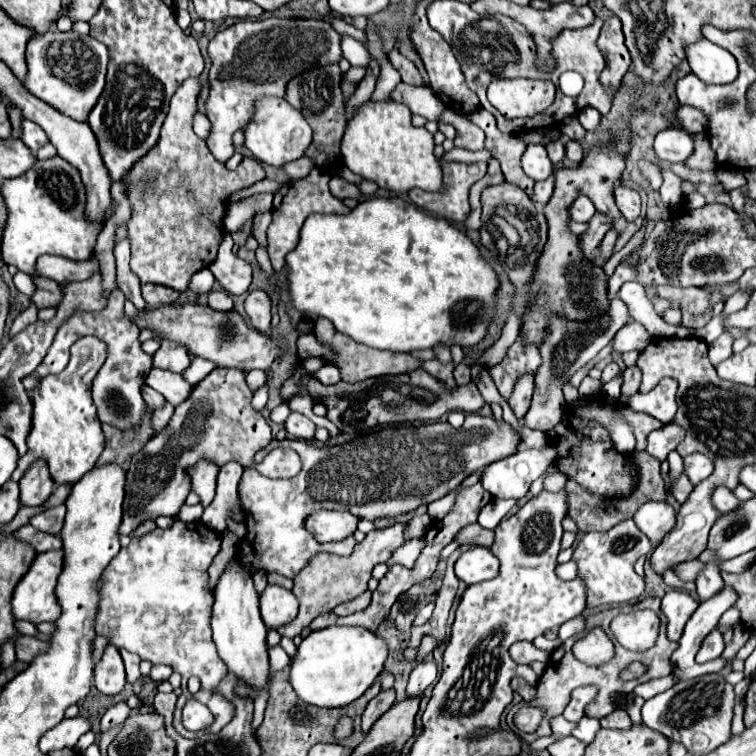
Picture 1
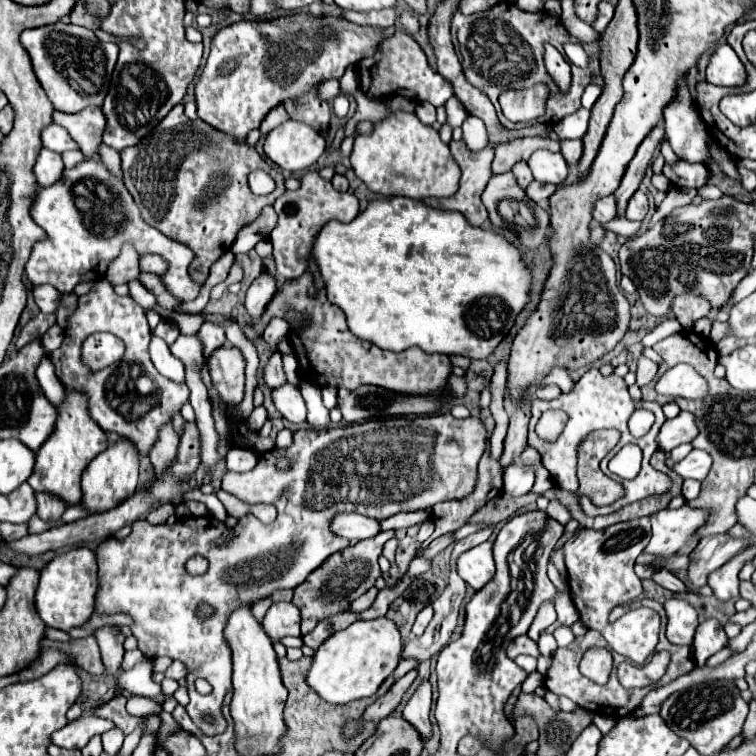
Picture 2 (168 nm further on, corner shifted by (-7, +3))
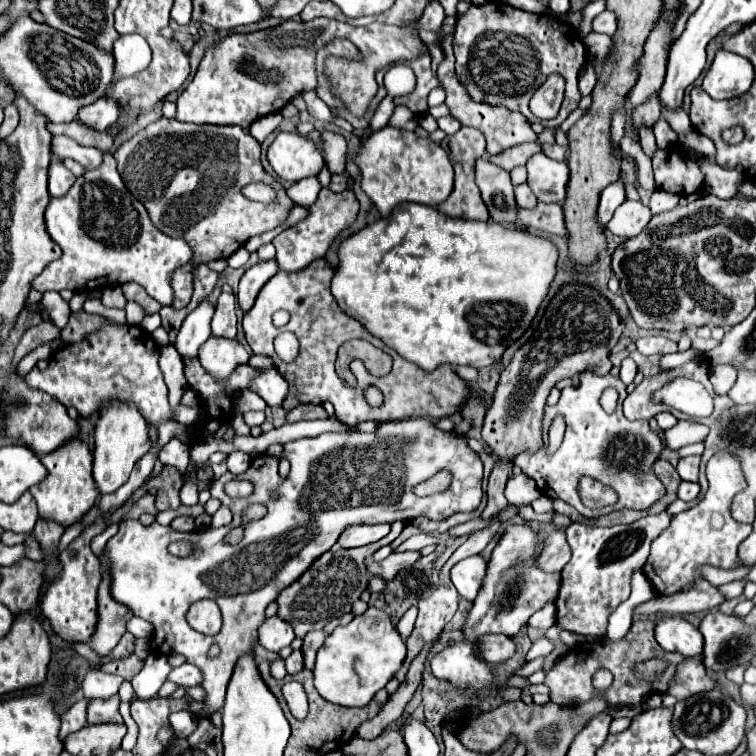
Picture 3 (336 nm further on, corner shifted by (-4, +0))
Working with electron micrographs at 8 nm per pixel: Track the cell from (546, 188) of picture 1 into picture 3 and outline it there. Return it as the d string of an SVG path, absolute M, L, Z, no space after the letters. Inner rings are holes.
M527 184L515 186L515 198L517 198L519 208L535 208L539 202L539 200L535 200L535 196Z

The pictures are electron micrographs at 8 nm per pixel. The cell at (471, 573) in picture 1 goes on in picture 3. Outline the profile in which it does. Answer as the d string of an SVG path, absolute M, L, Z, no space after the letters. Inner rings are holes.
M469 556L465 560L459 560L451 568L451 580L463 598L467 598L471 602L475 600L475 596L483 584L485 568L487 568L487 562L481 556Z

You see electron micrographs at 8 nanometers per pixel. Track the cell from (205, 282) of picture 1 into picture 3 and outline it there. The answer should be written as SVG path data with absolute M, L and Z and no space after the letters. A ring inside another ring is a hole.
M109 152L103 154L101 166L79 176L65 196L49 200L45 226L63 254L59 260L47 264L35 278L33 288L39 292L61 292L63 288L77 292L137 282L163 306L171 306L171 276L193 258L193 252L183 238L169 238L153 226L145 206L121 182L115 158Z

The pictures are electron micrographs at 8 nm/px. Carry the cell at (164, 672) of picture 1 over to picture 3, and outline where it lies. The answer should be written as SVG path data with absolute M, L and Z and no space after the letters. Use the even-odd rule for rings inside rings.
M185 662L183 666L173 668L171 674L167 676L167 680L175 682L177 686L197 686L201 682L201 672L199 672L197 666Z

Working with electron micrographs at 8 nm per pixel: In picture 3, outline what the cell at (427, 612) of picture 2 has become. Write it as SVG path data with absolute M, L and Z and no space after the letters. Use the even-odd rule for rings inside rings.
M411 606L409 612L399 620L397 630L399 630L399 634L401 634L403 638L409 638L411 630L413 630L413 626L415 626L415 616L417 616L417 606Z

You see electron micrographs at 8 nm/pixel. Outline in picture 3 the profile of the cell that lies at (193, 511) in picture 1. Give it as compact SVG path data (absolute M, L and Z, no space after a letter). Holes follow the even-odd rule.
M185 484L181 488L181 502L185 506L195 506L197 504L197 494L199 494L199 490L197 490L195 484Z

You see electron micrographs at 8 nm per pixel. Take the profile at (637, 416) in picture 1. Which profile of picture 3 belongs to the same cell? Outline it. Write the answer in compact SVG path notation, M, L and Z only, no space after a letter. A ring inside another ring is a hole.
M583 372L579 376L579 386L567 386L561 390L561 400L555 406L545 406L545 416L543 416L543 442L547 444L547 428L551 420L561 414L565 416L567 422L567 432L561 448L547 456L545 450L533 452L533 454L519 454L515 458L515 464L531 476L539 490L549 496L549 498L561 498L567 504L571 504L579 514L585 518L599 518L607 514L607 508L601 510L589 510L581 504L577 496L577 482L581 476L589 476L593 480L599 480L619 494L617 504L611 506L611 510L621 510L621 508L649 508L657 500L663 498L665 486L655 478L647 476L643 482L637 482L637 476L647 472L647 468L659 458L661 454L661 438L651 430L649 420L627 420L623 416L623 400L627 398L625 384L619 380L619 376L597 376L593 372ZM605 388L615 388L619 392L619 402L613 414L607 414L599 398L605 392Z

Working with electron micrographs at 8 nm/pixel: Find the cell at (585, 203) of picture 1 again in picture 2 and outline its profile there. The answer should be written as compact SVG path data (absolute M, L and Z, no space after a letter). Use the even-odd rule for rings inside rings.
M614 195L596 201L596 207L594 207L594 219L596 219L600 225L604 225L604 223L616 219L616 199L614 199Z

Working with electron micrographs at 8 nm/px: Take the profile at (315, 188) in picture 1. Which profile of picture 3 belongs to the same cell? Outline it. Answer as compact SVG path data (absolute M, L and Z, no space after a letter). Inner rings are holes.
M323 188L319 192L317 200L311 206L307 206L307 212L309 212L307 218L303 218L295 226L283 230L279 236L273 238L273 246L277 248L275 260L279 264L279 270L297 272L297 270L307 268L313 260L323 258L327 248L331 246L331 242L335 240L335 236L357 218L359 202L357 202L357 198L355 198L355 194L351 190L335 194L335 192L327 190L327 188Z

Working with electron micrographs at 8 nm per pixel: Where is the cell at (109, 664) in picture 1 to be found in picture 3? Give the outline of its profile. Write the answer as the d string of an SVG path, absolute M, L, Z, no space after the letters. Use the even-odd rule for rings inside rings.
M103 574L103 582L99 586L99 620L97 620L97 628L89 640L89 646L99 654L99 656L107 656L113 652L113 648L117 646L119 638L125 634L125 624L127 620L133 616L131 610L119 602L115 602L111 598L109 592L109 574Z

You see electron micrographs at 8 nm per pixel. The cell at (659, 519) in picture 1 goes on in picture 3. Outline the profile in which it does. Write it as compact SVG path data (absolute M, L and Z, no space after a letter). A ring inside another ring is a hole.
M717 452L707 464L707 480L709 490L703 500L697 506L673 516L671 524L655 538L655 542L651 542L651 554L643 566L643 574L659 594L675 594L683 586L689 586L695 578L699 578L695 568L701 564L711 564L725 570L739 564L737 546L751 534L751 526L739 524L729 512L735 492L745 488L739 460L733 454Z

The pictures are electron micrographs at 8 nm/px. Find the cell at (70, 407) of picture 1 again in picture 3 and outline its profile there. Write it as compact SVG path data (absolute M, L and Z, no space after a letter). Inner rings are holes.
M75 436L69 442L65 442L61 448L53 450L51 454L41 456L41 462L47 468L47 478L29 490L39 506L39 516L43 516L47 520L55 520L63 526L71 526L71 524L79 522L83 518L83 514L87 514L89 508L99 498L99 492L97 492L93 476L91 476L93 456L91 456L89 446Z

